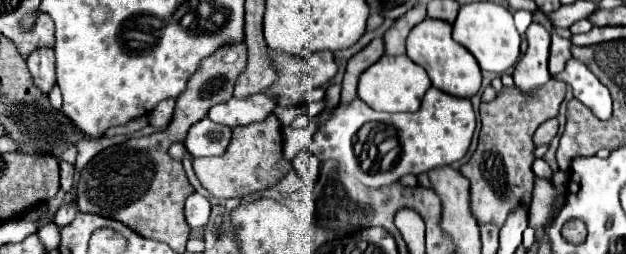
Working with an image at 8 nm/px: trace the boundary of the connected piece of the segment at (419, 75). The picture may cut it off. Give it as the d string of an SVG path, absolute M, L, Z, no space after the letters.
M382 56L376 64L362 72L358 82L358 98L380 112L418 112L430 86L432 84L426 70L414 64L408 56Z

